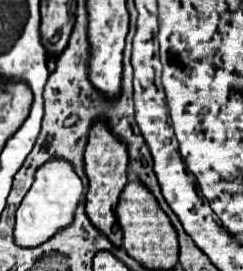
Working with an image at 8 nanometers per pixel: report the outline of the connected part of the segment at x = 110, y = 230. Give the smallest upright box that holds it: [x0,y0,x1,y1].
[85,121,129,245]

